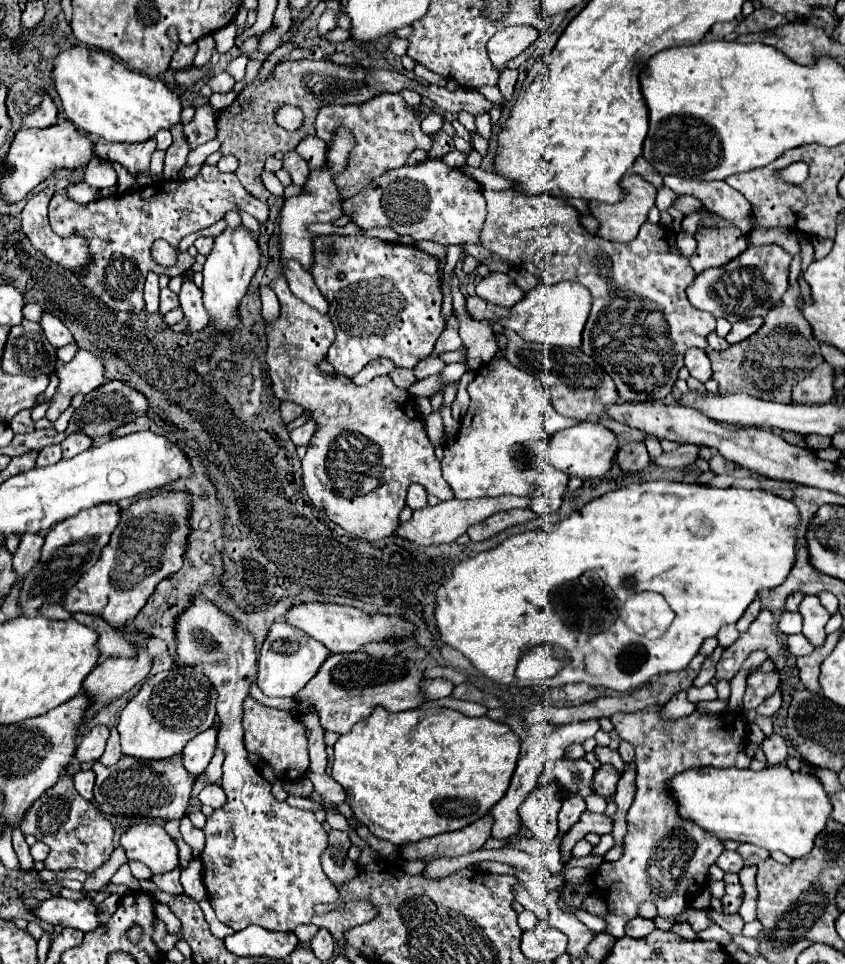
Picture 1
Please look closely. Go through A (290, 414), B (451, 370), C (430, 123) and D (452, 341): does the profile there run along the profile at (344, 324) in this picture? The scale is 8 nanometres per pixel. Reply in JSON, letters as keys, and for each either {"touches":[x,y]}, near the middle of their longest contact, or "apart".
{"A":"apart","B":"apart","C":"apart","D":{"touches":[439,336]}}

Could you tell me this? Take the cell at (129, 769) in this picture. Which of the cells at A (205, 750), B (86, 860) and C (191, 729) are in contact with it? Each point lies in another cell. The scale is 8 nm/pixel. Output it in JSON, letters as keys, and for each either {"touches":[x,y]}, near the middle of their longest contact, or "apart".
{"A":{"touches":[185,768]},"B":{"touches":[99,810]},"C":{"touches":[150,759]}}

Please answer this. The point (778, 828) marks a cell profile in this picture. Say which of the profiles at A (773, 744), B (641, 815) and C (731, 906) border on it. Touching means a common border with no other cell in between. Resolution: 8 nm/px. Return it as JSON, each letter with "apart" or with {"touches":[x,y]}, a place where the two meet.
{"A":{"touches":[775,764]},"B":{"touches":[677,802]},"C":"apart"}

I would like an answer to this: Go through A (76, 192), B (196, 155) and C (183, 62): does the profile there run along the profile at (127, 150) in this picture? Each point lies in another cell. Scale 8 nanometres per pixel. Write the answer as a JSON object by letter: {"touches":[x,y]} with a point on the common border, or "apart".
{"A":"apart","B":"apart","C":"apart"}

